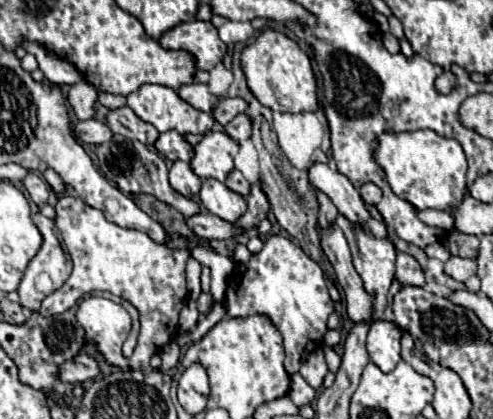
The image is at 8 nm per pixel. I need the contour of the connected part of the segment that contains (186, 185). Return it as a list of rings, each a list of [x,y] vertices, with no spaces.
[[[175,160],[175,164],[171,166],[169,182],[177,192],[189,198],[199,194],[199,188],[201,188],[201,178],[191,170],[189,162],[181,162],[181,160]]]

